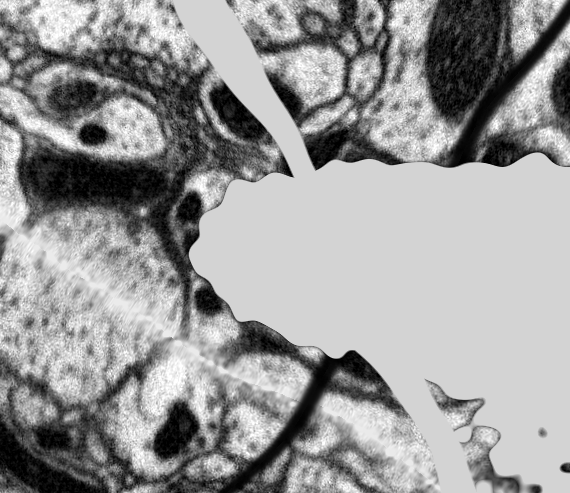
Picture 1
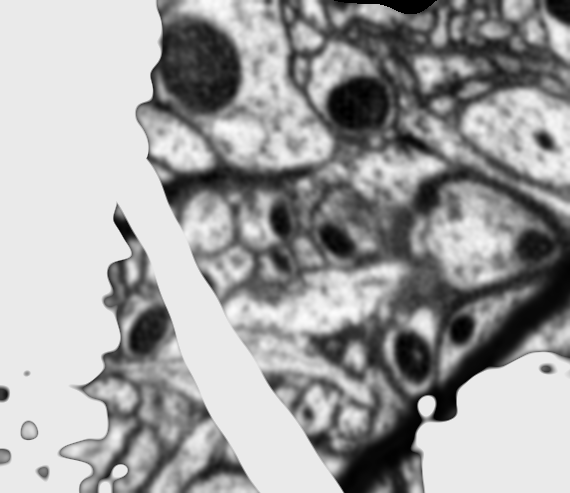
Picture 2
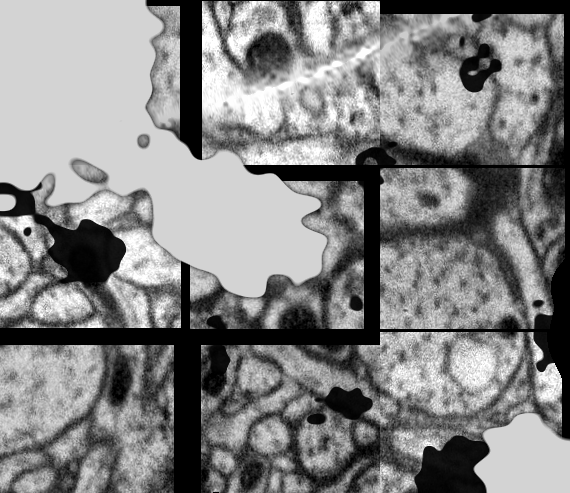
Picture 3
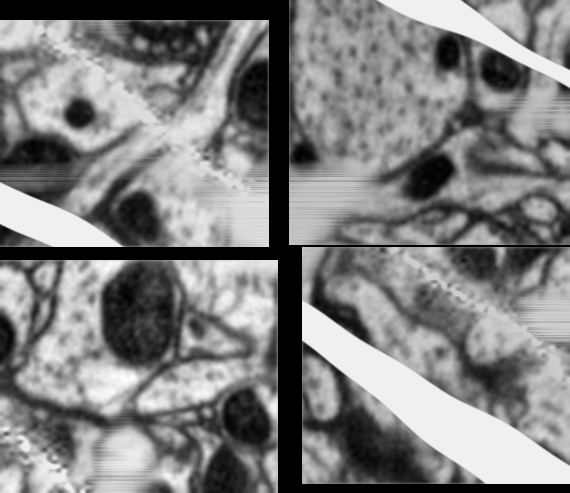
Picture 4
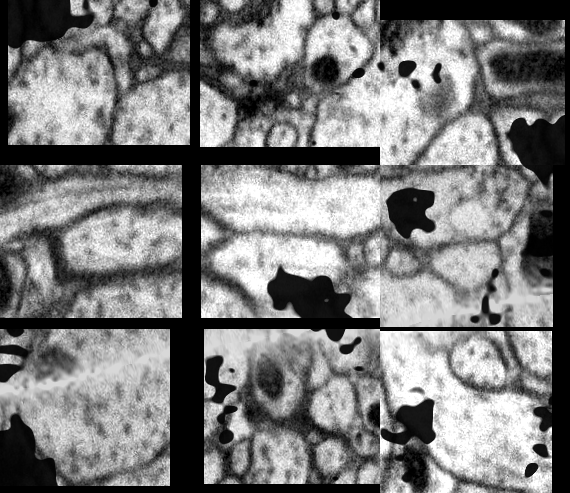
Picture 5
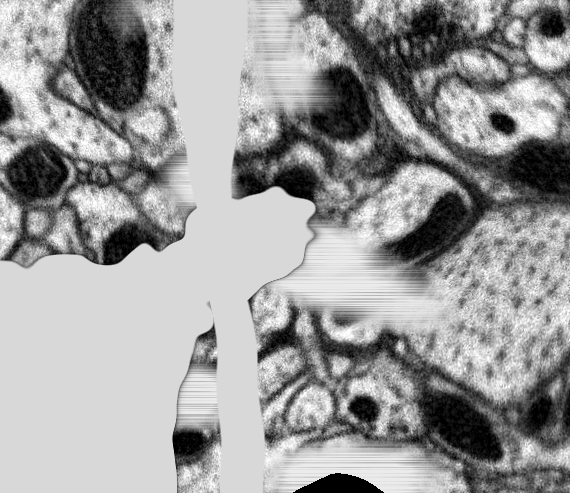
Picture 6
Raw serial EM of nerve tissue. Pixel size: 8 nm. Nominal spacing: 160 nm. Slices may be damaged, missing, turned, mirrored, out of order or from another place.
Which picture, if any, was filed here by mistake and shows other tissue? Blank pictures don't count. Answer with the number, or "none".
none

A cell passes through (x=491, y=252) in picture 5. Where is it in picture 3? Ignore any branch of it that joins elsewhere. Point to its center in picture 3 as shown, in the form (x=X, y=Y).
(x=91, y=207)

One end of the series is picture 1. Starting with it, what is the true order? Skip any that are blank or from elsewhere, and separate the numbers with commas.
1, 6, 4, 2, 3, 5

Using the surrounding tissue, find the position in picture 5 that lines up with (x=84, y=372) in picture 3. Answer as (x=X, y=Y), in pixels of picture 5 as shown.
(x=452, y=423)

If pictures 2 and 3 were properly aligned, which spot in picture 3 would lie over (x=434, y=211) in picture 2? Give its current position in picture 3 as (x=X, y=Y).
(x=347, y=160)

